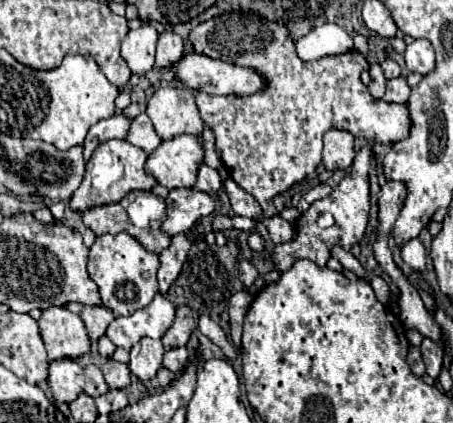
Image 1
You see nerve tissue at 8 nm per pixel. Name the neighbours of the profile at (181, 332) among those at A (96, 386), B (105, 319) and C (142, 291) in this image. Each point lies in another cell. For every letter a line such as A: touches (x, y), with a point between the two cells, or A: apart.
A: apart
B: apart
C: apart

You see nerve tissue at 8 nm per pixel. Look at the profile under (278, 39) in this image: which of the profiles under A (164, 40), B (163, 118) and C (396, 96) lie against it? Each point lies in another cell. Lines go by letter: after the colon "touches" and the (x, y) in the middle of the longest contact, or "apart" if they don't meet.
A: touches (175, 62)
B: touches (198, 109)
C: touches (392, 102)

